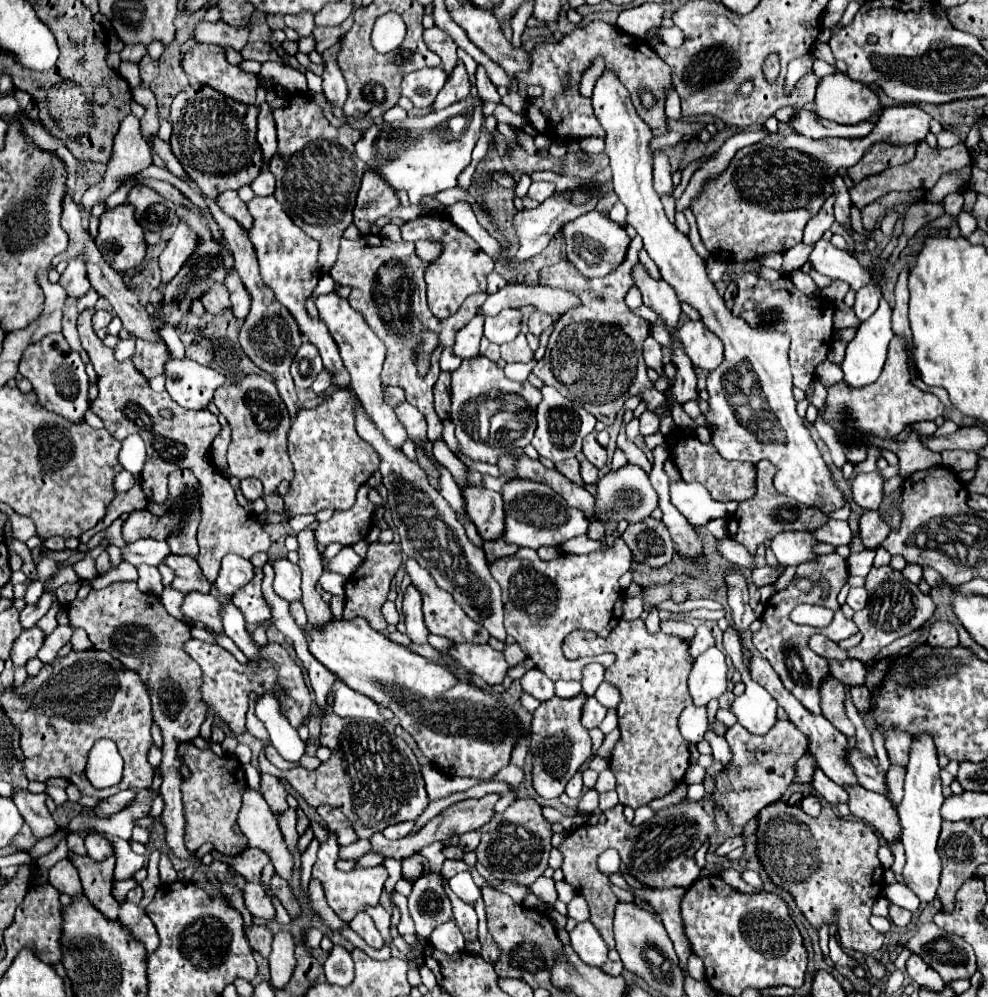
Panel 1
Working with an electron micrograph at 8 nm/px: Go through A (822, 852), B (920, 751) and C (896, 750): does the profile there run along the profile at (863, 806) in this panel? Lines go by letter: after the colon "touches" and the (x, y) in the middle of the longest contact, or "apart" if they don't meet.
A: touches (869, 826)
B: touches (900, 822)
C: apart

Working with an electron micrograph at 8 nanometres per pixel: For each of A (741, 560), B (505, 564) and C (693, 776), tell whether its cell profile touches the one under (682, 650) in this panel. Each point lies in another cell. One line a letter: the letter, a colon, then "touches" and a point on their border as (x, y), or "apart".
A: apart
B: touches (595, 655)
C: touches (686, 771)

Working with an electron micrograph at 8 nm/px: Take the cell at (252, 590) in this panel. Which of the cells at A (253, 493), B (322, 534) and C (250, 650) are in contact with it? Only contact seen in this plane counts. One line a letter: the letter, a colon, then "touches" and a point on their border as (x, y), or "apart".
A: apart
B: apart
C: touches (240, 611)

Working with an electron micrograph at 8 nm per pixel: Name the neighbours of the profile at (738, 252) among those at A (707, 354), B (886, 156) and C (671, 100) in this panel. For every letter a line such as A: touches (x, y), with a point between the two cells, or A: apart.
A: apart
B: touches (877, 143)
C: apart

